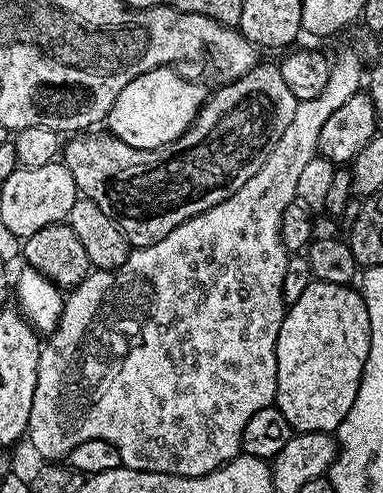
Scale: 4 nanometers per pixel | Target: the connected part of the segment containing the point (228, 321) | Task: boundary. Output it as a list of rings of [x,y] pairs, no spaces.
[[[345,52],[338,60],[332,61],[329,69],[329,81],[323,86],[323,94],[316,98],[303,100],[298,103],[295,118],[291,118],[291,126],[283,130],[283,138],[275,142],[267,162],[259,166],[255,178],[247,178],[247,183],[231,198],[219,202],[211,210],[183,222],[167,238],[155,242],[146,248],[133,248],[127,262],[114,272],[90,271],[85,280],[72,289],[65,296],[65,308],[61,311],[61,321],[54,332],[48,333],[41,349],[39,366],[37,367],[37,381],[35,382],[35,402],[31,402],[31,418],[27,440],[33,443],[33,448],[45,462],[57,462],[68,457],[79,442],[87,442],[91,438],[106,440],[121,451],[121,463],[124,467],[140,472],[154,472],[155,474],[171,474],[172,476],[202,476],[211,474],[216,468],[222,468],[236,456],[242,455],[241,439],[247,422],[259,410],[270,407],[277,398],[277,339],[279,330],[283,326],[283,318],[287,305],[283,298],[283,274],[287,274],[287,262],[290,253],[281,244],[281,219],[283,210],[297,200],[297,187],[301,171],[318,155],[317,143],[319,130],[323,130],[323,122],[347,102],[356,92],[363,88],[363,68],[361,60],[353,52]]]

